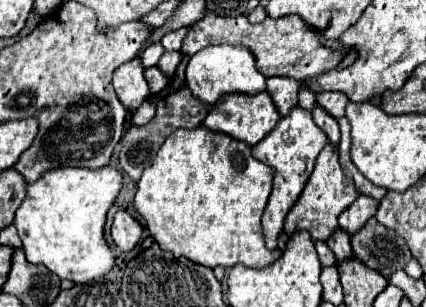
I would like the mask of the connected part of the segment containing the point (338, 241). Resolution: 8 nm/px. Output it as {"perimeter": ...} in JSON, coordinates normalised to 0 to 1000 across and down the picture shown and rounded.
{"perimeter":[[[789,749],[770,788],[770,808],[789,834],[789,860],[826,840],[826,801],[822,801],[822,769],[803,762],[803,749]]]}

